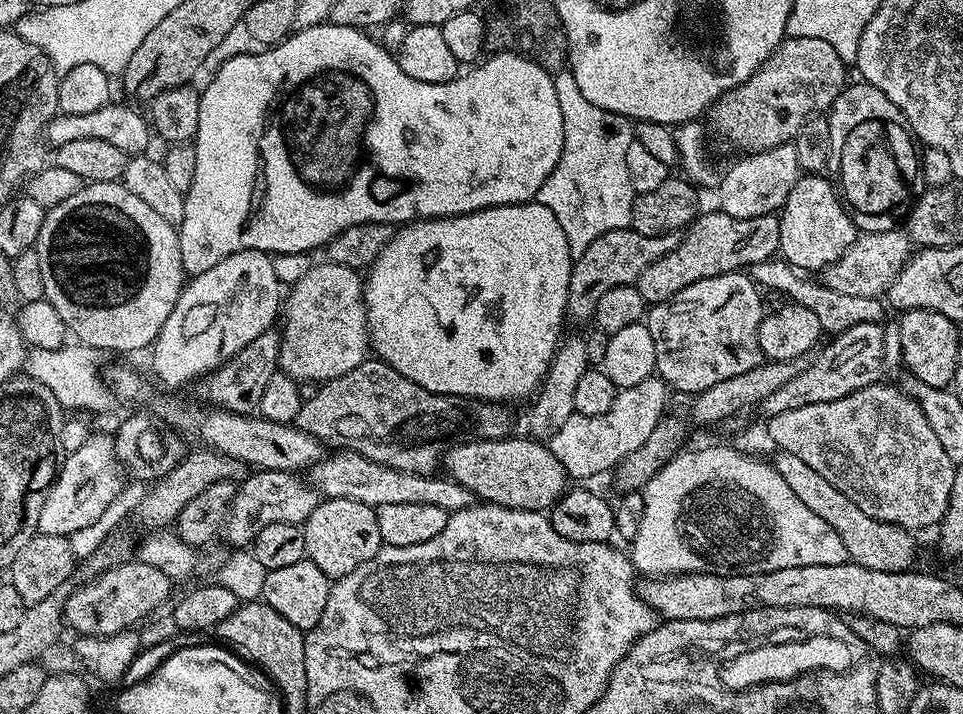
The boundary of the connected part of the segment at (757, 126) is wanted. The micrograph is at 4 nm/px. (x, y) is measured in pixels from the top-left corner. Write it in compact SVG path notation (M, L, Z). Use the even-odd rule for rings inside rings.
M788 36L762 62L762 66L745 84L739 84L731 92L724 93L706 113L706 128L713 137L717 136L736 154L761 152L774 146L782 146L796 139L798 130L802 130L802 122L806 122L813 114L827 113L838 94L844 91L844 68L846 61L838 54L834 44L822 38L798 38Z

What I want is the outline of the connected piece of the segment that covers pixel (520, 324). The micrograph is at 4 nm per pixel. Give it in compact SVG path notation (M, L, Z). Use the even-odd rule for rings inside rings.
M535 202L527 204L503 204L497 208L480 208L477 212L461 216L443 216L437 220L413 220L393 231L390 242L382 254L367 269L364 280L364 304L368 315L368 338L373 353L384 363L389 364L398 374L410 378L418 386L431 392L447 396L469 396L475 400L489 402L512 402L535 397L558 345L561 343L560 323L565 323L568 311L568 291L574 257L558 226L558 218L546 210L546 206Z

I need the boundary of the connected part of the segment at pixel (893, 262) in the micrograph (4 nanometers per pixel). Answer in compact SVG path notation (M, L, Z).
M899 227L881 232L865 232L857 235L856 241L844 251L842 258L823 269L822 283L830 286L830 290L838 290L838 294L855 294L861 298L883 297L913 252L914 245L908 239L907 231Z

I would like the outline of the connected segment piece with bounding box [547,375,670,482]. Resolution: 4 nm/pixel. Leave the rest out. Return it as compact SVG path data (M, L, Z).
M655 375L648 376L636 386L619 389L614 398L614 406L610 406L606 414L587 416L573 412L570 418L566 418L564 425L547 441L548 448L554 454L554 458L562 462L562 466L573 481L588 482L591 476L600 476L603 472L611 473L620 465L622 458L626 458L626 454L634 454L634 450L638 450L638 446L642 446L642 442L650 438L654 426L658 426L658 422L666 414L667 408L664 407L668 404L668 395L670 389L663 380Z

